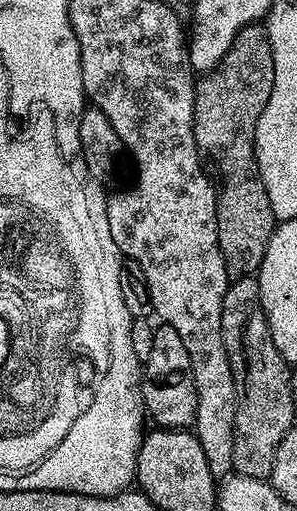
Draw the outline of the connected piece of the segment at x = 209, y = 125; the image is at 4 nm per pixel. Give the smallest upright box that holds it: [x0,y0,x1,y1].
[194,23,276,279]

